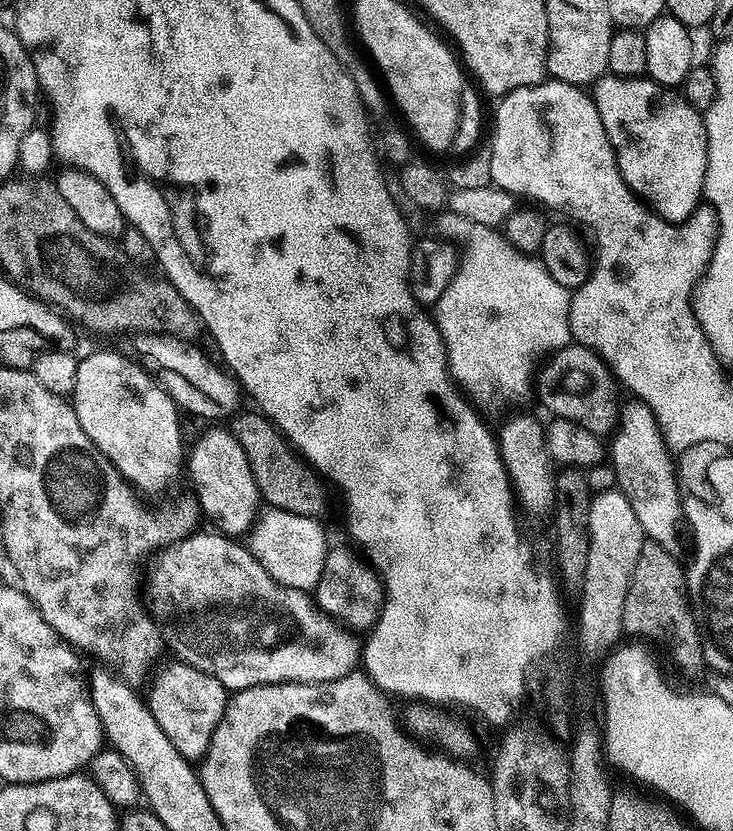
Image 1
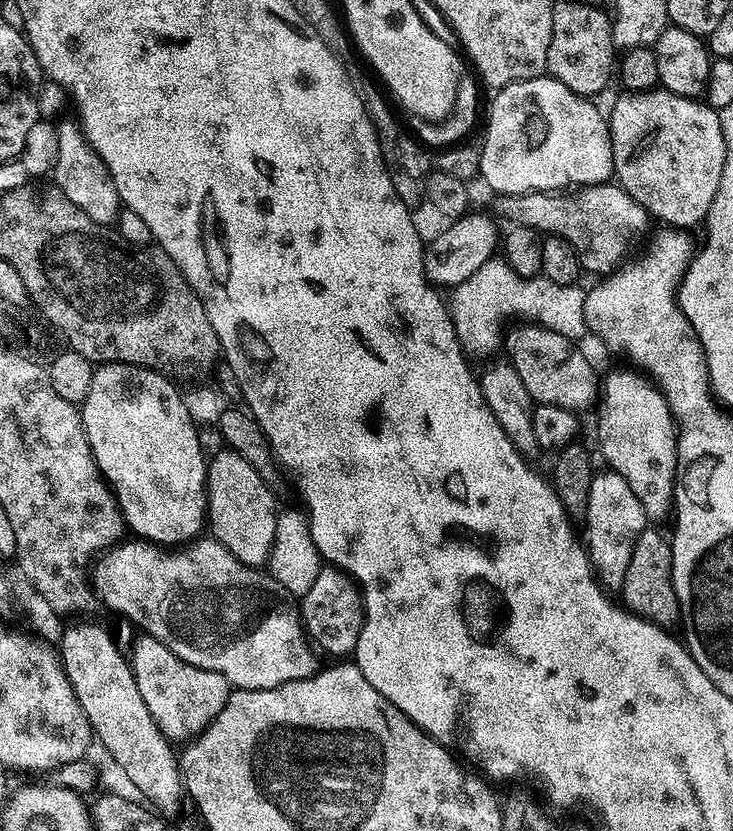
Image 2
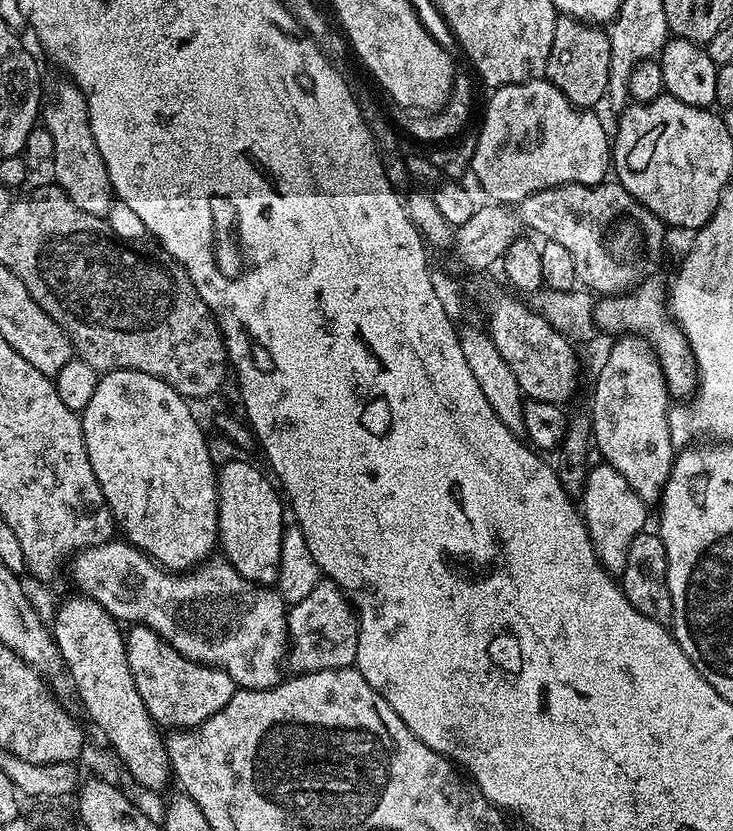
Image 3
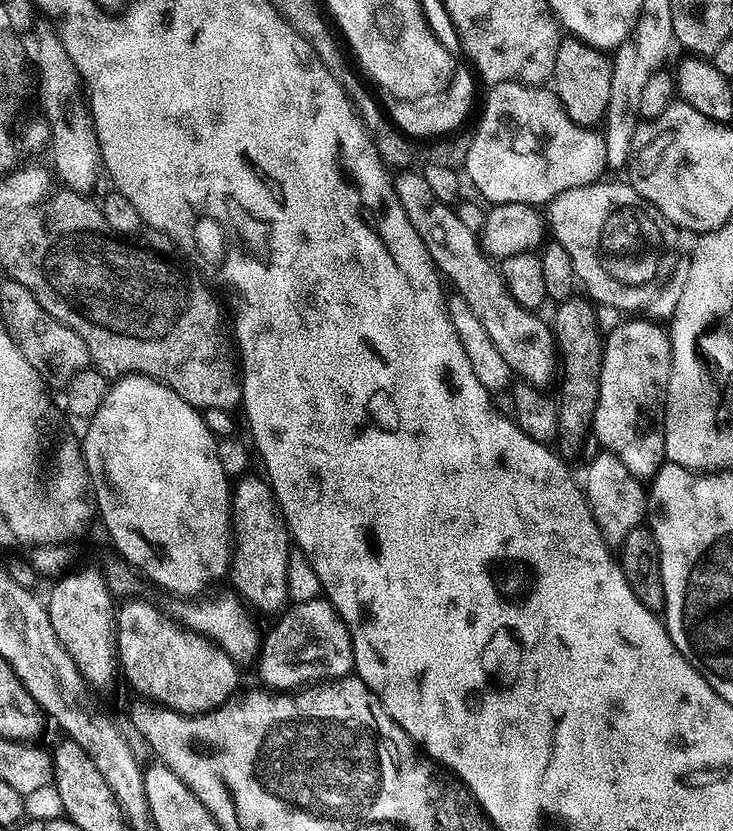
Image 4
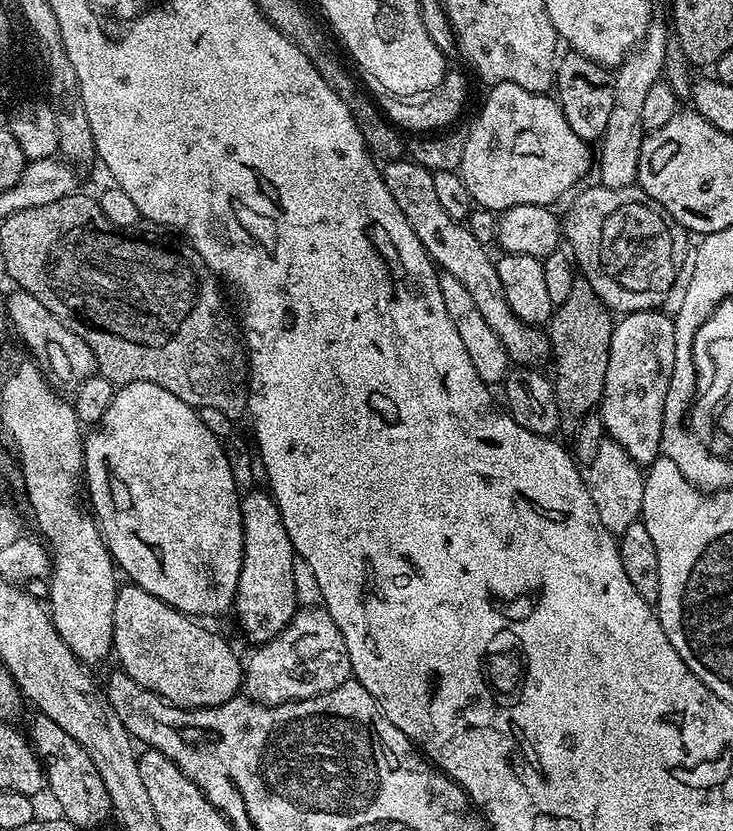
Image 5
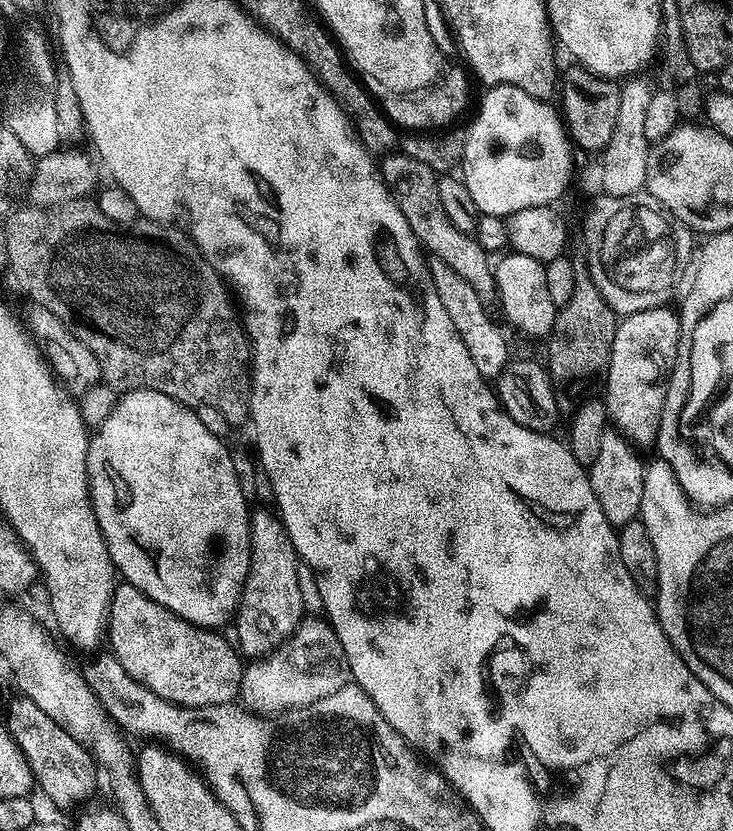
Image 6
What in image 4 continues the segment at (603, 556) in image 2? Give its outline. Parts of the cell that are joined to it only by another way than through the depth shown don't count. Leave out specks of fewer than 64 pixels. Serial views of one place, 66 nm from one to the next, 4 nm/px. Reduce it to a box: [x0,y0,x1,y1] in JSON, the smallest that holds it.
[582,451,646,546]

